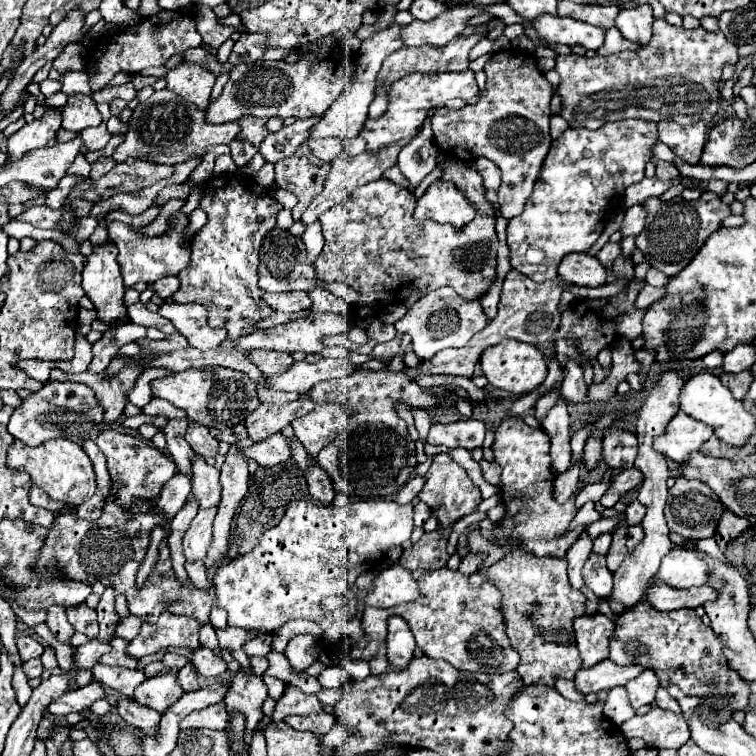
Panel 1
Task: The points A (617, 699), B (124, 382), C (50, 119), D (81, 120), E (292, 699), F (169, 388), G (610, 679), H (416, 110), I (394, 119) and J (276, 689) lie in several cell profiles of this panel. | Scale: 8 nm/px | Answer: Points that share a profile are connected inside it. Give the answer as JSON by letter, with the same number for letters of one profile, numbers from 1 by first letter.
{"A":1,"B":2,"C":3,"D":4,"E":5,"F":6,"G":7,"H":8,"I":8,"J":9}

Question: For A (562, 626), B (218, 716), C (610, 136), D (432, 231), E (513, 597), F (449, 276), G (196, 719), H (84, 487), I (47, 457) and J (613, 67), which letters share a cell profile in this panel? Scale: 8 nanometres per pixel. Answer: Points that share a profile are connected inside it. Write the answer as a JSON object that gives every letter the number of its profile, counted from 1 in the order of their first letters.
{"A":1,"B":2,"C":3,"D":4,"E":1,"F":4,"G":2,"H":5,"I":5,"J":6}

